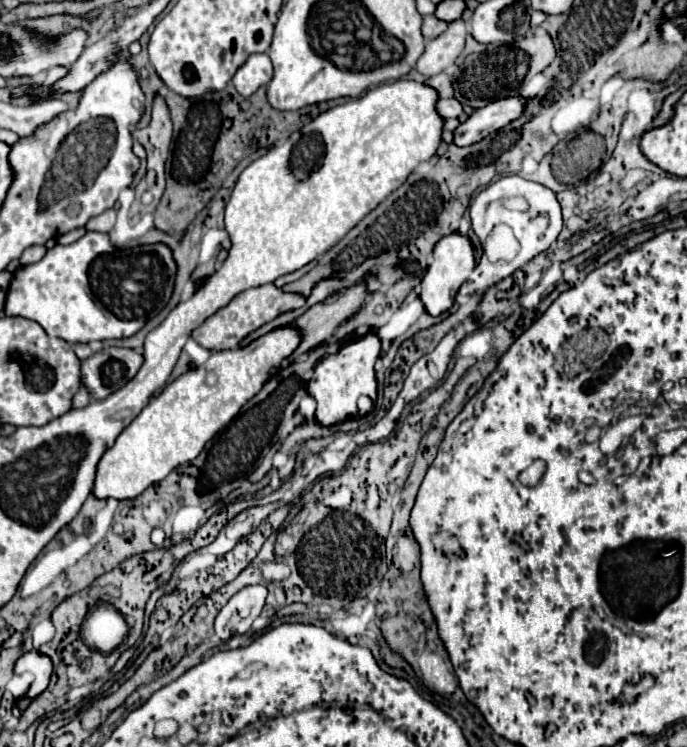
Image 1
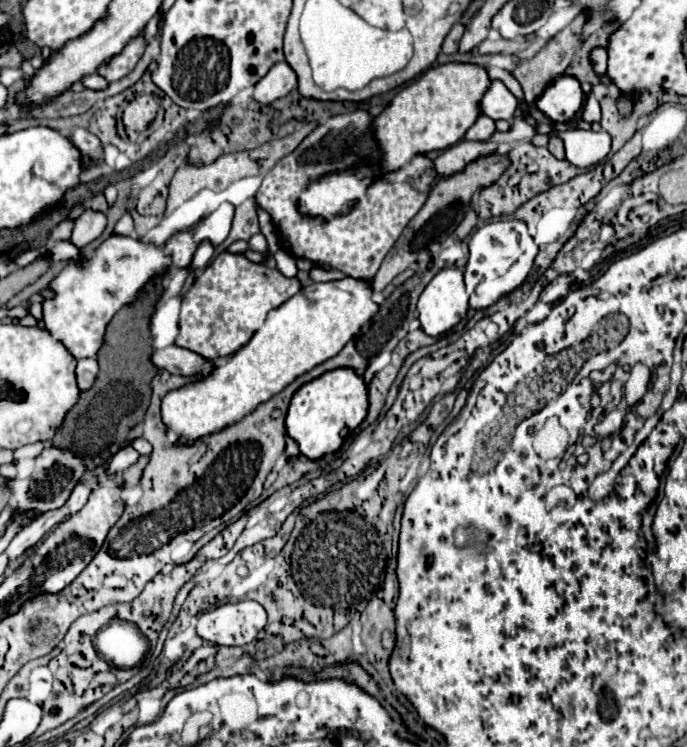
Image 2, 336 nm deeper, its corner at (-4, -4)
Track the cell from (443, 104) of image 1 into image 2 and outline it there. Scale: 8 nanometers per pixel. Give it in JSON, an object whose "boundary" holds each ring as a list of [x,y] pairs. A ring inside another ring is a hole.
{"boundary":[[[494,81],[488,93],[482,97],[482,113],[492,119],[506,119],[512,121],[512,117],[518,111],[518,99],[506,89],[502,81]]]}

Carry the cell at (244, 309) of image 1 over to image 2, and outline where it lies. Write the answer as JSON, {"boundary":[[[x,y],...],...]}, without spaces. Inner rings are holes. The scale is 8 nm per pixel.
{"boundary":[[[220,253],[182,297],[180,331],[174,343],[210,361],[230,357],[252,339],[268,311],[280,307],[298,291],[296,277],[288,279],[278,269],[252,263],[244,255]]]}

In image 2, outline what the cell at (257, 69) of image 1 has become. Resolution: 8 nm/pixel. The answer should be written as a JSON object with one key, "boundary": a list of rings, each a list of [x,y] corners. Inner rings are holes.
{"boundary":[[[282,61],[282,63],[276,63],[266,73],[266,77],[262,77],[256,83],[256,87],[254,87],[254,99],[258,103],[270,105],[272,101],[276,101],[280,97],[286,97],[296,85],[298,85],[298,77],[296,77],[294,69],[286,61]]]}

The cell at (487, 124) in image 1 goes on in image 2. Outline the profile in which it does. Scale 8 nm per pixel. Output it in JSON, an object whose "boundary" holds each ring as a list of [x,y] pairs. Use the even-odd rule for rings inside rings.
{"boundary":[[[562,75],[538,97],[536,107],[552,121],[566,123],[582,109],[582,87],[574,77]]]}

